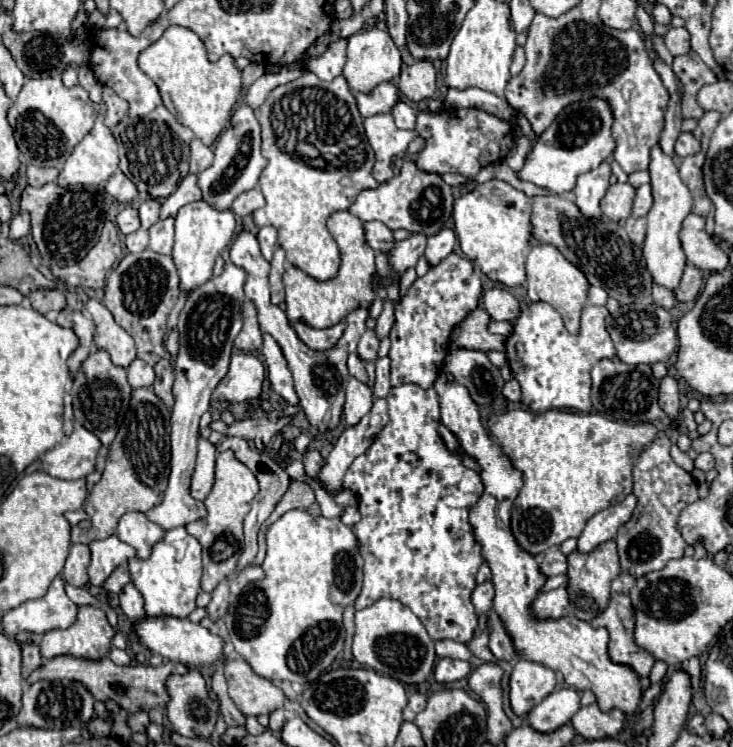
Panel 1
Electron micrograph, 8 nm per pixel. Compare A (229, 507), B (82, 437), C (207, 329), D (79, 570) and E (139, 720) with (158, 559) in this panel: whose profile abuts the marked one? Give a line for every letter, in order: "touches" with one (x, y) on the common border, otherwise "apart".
A: touches (201, 554)
B: apart
C: touches (176, 527)
D: apart
E: apart

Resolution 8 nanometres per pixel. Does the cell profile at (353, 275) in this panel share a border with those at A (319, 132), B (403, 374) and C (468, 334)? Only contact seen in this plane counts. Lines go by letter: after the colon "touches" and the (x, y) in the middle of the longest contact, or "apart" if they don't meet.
A: touches (336, 245)
B: apart
C: apart

